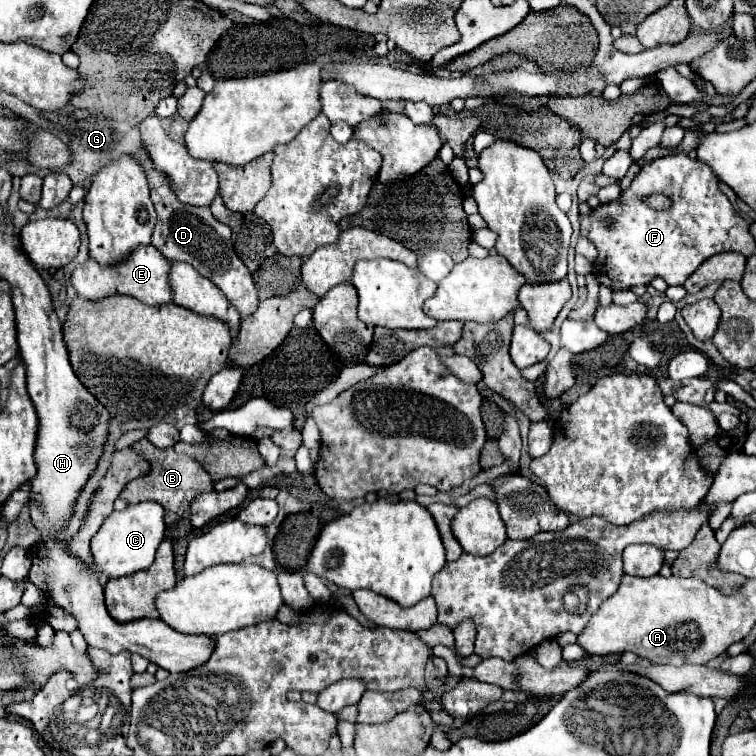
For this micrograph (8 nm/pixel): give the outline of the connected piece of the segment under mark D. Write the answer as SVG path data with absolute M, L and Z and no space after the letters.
M144 162L144 172L148 176L148 184L152 190L152 200L154 208L158 214L154 232L152 232L152 246L156 246L168 260L184 260L192 264L202 276L212 280L222 294L228 298L228 302L240 312L242 318L250 316L256 312L258 306L258 294L256 286L252 282L252 274L244 266L244 262L236 256L232 242L230 242L230 228L210 214L210 208L198 208L198 206L188 206L182 204L172 188L168 186L168 180L152 166L152 162Z

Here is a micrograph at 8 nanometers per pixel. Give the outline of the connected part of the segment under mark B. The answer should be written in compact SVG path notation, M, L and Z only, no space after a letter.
M142 438L142 440L134 442L130 448L150 462L149 473L129 482L120 495L122 498L126 498L130 504L144 502L144 500L160 502L164 506L164 510L166 510L166 520L176 522L186 514L186 510L190 508L190 502L198 494L214 490L214 482L208 476L208 472L202 468L202 464L198 464L194 458L190 458L186 454L174 452L172 446L160 450L160 448L152 446L146 438Z

